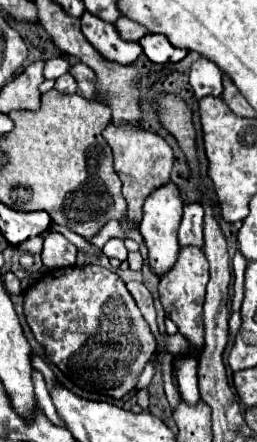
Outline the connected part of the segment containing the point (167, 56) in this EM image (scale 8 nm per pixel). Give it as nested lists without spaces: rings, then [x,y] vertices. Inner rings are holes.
[[[148,34],[138,42],[144,50],[144,54],[156,62],[156,64],[166,64],[166,62],[180,62],[188,50],[184,52],[184,48],[174,48],[170,44],[170,40],[162,34]]]

